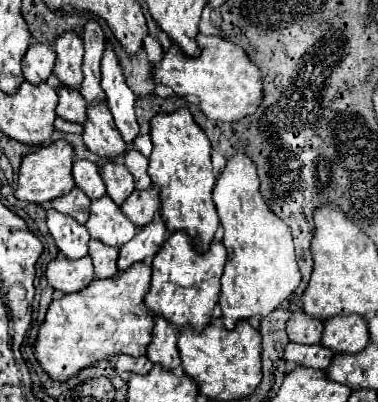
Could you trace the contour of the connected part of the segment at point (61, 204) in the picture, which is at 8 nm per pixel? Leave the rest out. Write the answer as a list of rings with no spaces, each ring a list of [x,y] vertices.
[[[74,187],[70,193],[50,203],[50,207],[54,207],[58,213],[74,217],[80,225],[84,225],[88,219],[88,205],[90,205],[90,199],[78,187]]]

